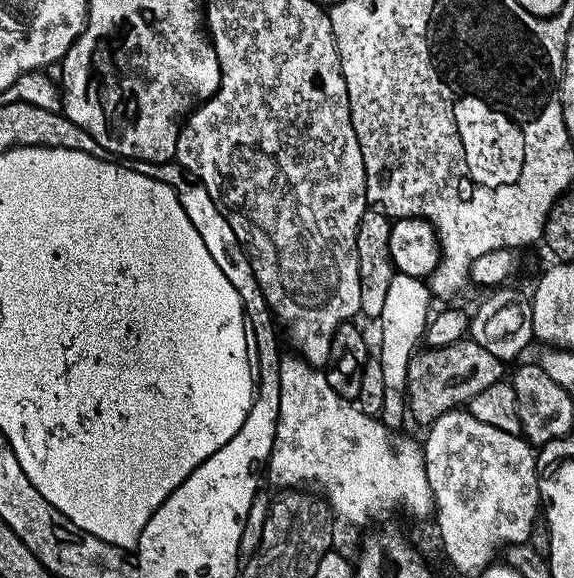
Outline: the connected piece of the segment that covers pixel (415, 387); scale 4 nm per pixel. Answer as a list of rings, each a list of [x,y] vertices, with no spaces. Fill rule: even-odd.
[[[470,340],[447,347],[423,348],[412,354],[407,365],[407,410],[420,428],[436,422],[445,412],[470,404],[477,392],[485,392],[494,382],[504,381],[505,364],[481,344]]]

